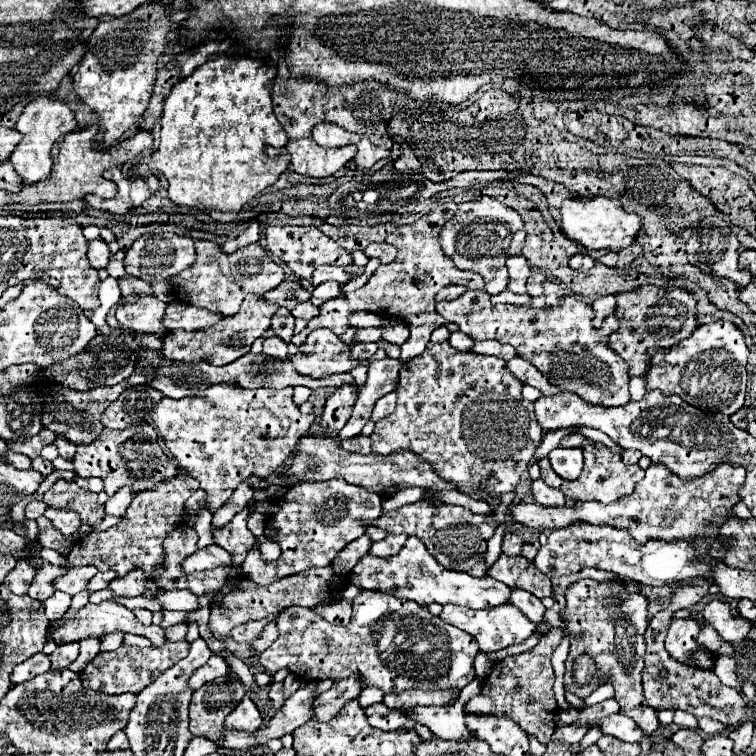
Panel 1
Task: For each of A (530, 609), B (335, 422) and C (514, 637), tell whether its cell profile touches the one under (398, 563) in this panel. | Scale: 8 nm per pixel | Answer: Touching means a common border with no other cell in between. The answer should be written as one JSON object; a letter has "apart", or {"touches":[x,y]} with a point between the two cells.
{"A":{"touches":[508,594]},"B":"apart","C":{"touches":[475,609]}}

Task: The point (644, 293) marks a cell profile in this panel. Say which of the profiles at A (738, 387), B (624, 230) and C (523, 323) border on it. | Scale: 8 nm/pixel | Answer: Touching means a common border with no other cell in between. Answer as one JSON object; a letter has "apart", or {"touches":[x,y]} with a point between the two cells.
{"A":{"touches":[683,339]},"B":"apart","C":{"touches":[614,349]}}

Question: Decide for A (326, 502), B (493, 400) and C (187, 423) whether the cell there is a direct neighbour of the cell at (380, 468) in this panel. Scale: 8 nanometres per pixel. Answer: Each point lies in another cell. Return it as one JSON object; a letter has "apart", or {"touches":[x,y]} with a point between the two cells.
{"A":{"touches":[341,479]},"B":{"touches":[419,459]},"C":{"touches":[298,442]}}

